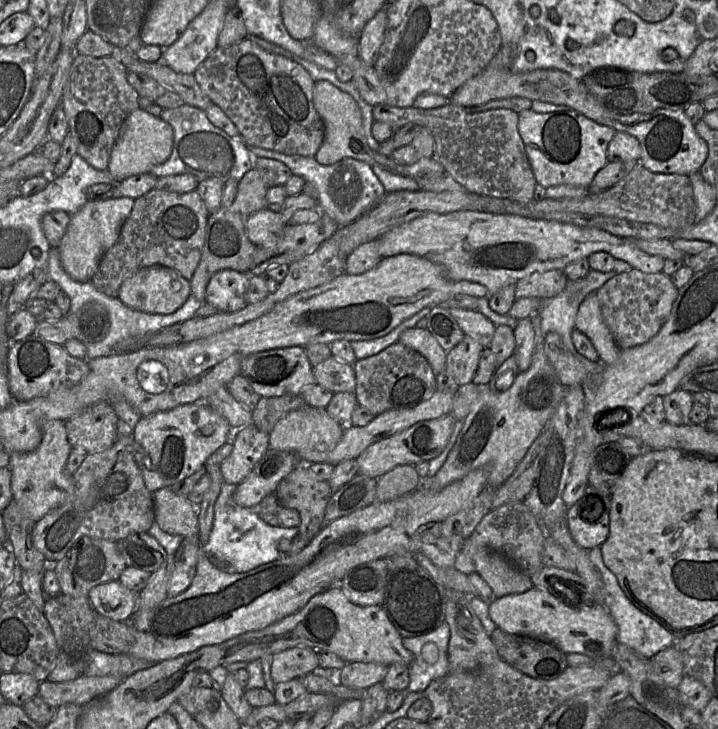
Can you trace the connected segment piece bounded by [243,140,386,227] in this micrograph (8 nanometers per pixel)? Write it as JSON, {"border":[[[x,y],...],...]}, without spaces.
{"border":[[[244,141],[253,158],[263,157],[278,160],[285,164],[294,175],[301,176],[318,191],[318,208],[332,218],[339,227],[356,221],[375,206],[386,194],[383,184],[371,166],[354,158],[344,158],[332,165],[322,165],[314,156],[287,155],[272,150],[252,146]]]}

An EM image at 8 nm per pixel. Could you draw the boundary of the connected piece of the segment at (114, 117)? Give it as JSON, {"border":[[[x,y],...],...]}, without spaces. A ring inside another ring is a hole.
{"border":[[[76,53],[63,89],[61,107],[68,117],[69,131],[77,146],[76,154],[98,170],[107,170],[110,153],[126,118],[139,109],[139,95],[127,81],[127,69],[111,56],[91,57]]]}

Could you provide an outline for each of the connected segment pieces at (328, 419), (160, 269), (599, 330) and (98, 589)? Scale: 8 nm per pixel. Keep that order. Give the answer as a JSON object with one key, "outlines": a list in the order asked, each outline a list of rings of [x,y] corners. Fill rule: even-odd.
{"outlines":[[[[305,406],[281,418],[269,434],[269,448],[294,453],[300,464],[325,462],[343,435],[343,425],[335,421],[324,408]]],[[[154,265],[140,269],[126,279],[117,298],[126,306],[150,314],[171,314],[178,310],[191,295],[191,286],[188,280],[178,272],[168,267]]],[[[597,291],[589,293],[580,303],[575,329],[585,334],[596,348],[603,365],[614,363],[621,352],[602,317]]],[[[114,580],[92,588],[87,599],[96,613],[115,621],[128,621],[137,608],[138,593]]]]}

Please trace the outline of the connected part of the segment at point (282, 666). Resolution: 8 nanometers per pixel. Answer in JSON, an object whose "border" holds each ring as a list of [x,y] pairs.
{"border":[[[296,647],[271,656],[271,678],[275,685],[300,678],[318,668],[316,651]]]}

